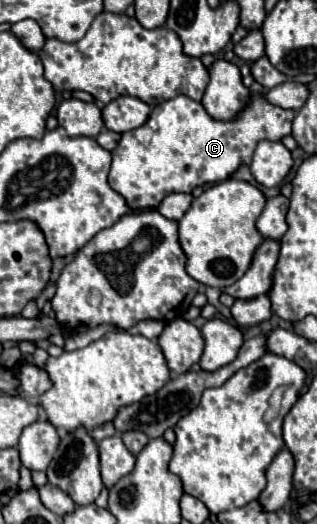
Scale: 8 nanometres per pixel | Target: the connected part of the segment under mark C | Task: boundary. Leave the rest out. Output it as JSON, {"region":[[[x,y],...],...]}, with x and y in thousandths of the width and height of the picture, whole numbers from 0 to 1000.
{"region":[[[789,177],[782,197],[732,231],[662,223],[644,200],[599,185],[530,189],[479,208],[448,242],[385,258],[353,288],[347,357],[372,365],[429,406],[498,399],[511,380],[536,368],[606,368],[618,357],[713,345],[751,319],[789,315],[795,292],[826,265],[883,269],[921,258],[927,219],[921,208],[845,200],[833,177]]]}

